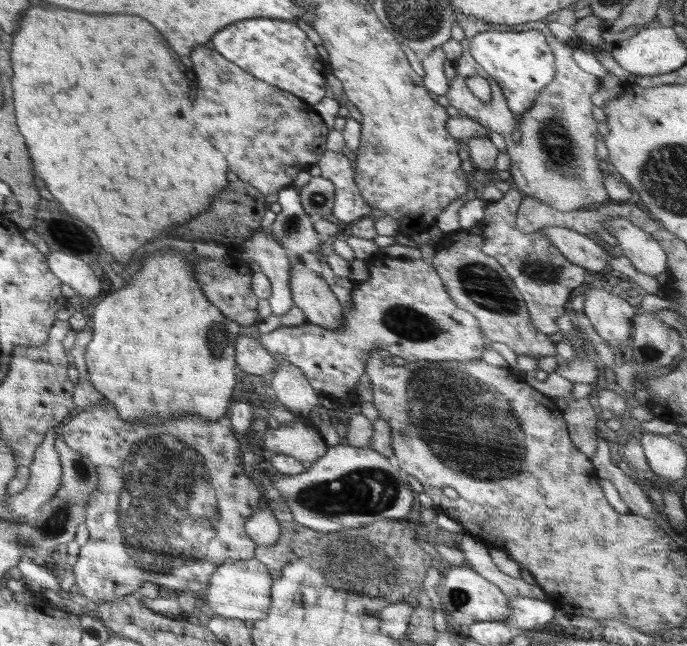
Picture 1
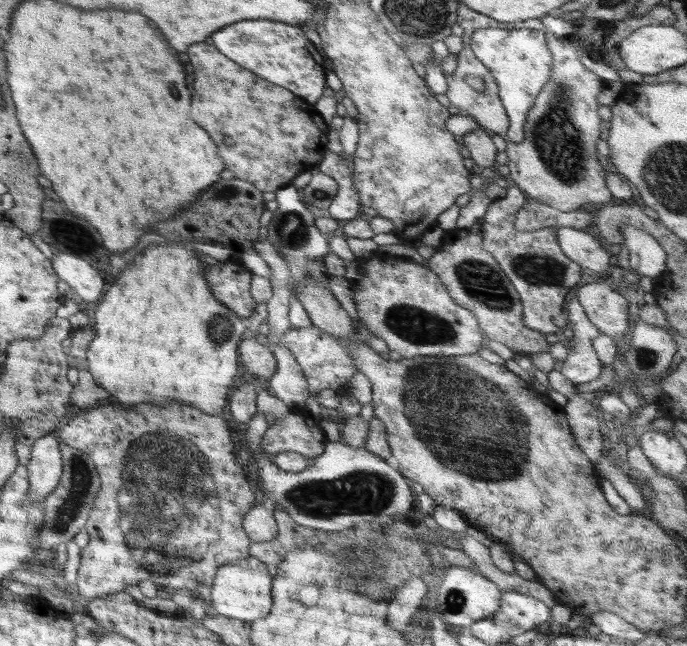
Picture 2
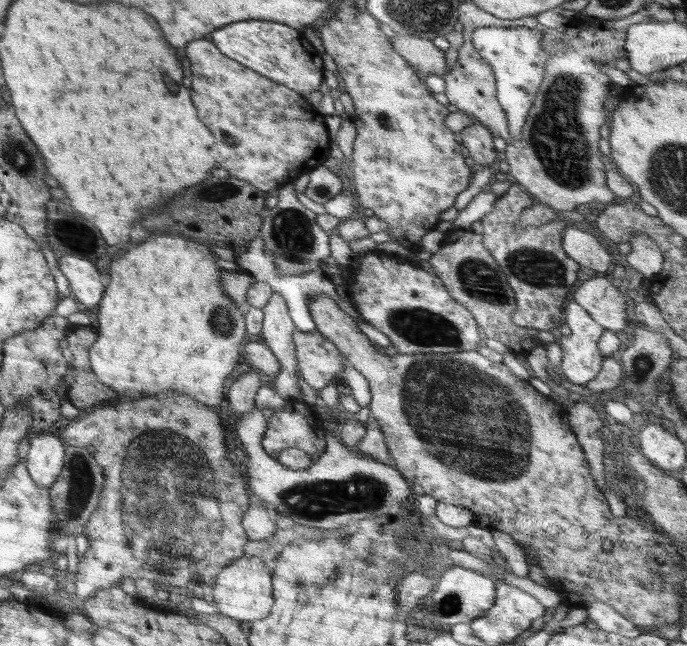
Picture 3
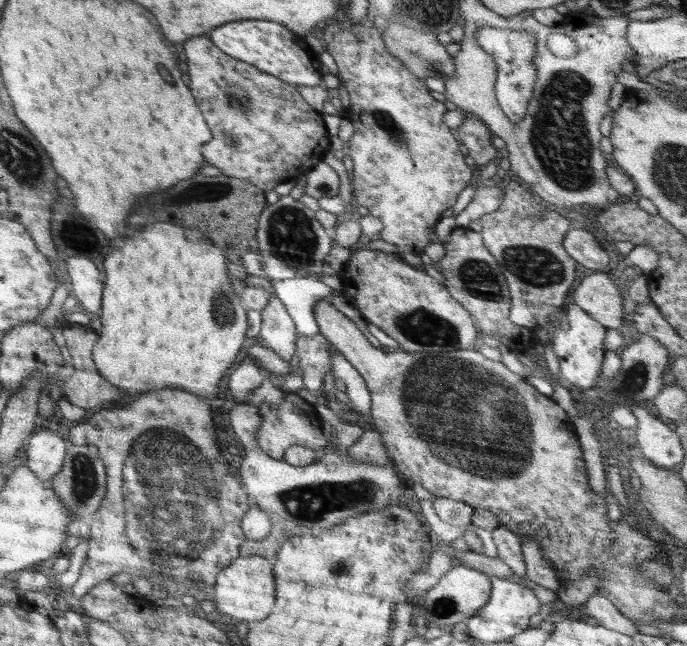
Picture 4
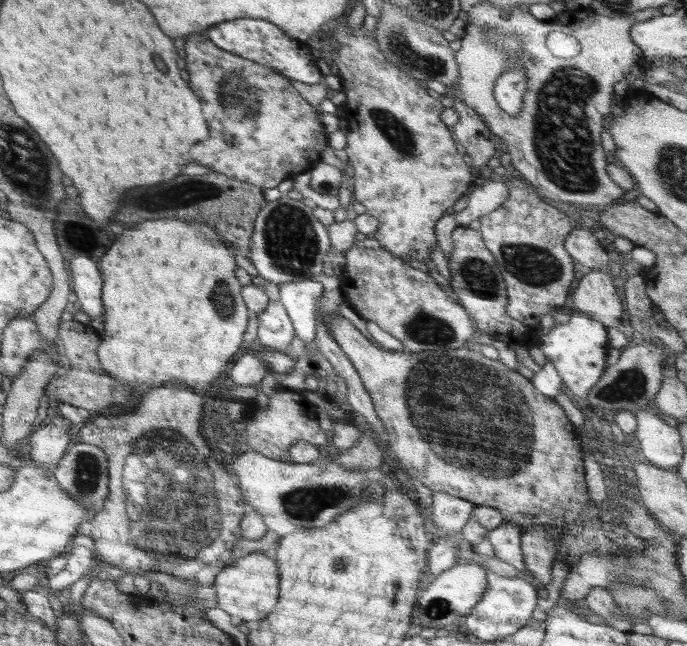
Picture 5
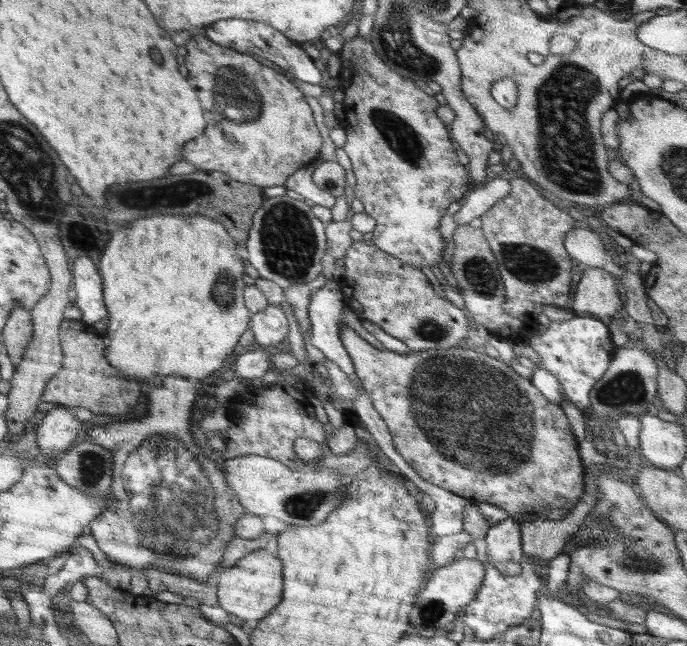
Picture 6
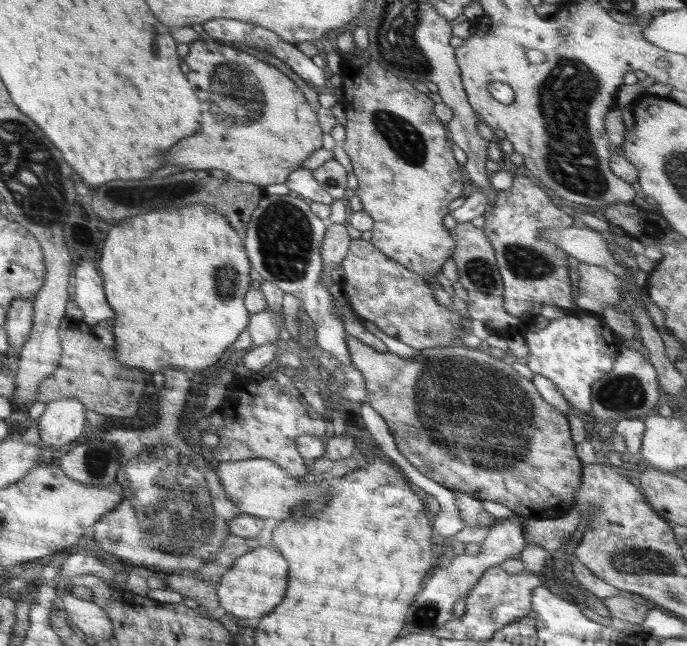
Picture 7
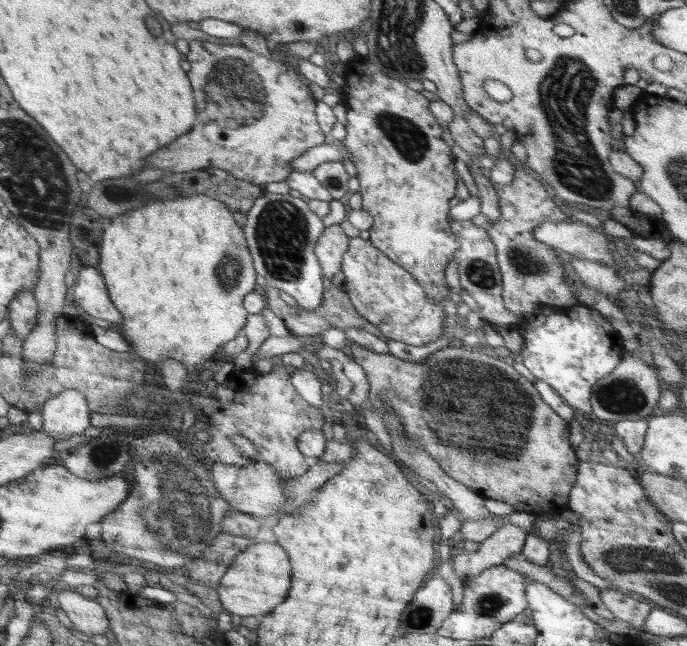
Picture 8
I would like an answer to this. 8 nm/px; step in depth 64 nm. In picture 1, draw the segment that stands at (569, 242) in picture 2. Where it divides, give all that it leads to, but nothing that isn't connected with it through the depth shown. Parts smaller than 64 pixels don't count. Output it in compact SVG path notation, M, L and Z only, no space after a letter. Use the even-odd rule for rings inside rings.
M544 226L543 232L555 248L570 262L583 266L588 271L607 272L609 267L606 250L591 237L579 234L566 227Z

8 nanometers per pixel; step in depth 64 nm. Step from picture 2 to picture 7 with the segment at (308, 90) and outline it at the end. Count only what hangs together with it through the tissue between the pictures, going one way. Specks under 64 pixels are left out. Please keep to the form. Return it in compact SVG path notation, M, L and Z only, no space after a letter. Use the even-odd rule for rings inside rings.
M208 20L204 24L204 33L212 39L231 44L232 47L242 48L242 50L252 50L255 54L257 54L256 50L259 50L259 48L264 49L276 56L276 58L279 58L304 81L313 83L316 87L319 86L322 88L329 77L325 69L313 63L309 56L306 56L296 48L296 45L286 42L286 40L280 40L280 36L276 36L268 28L262 28L262 26L256 26L256 24L244 24L244 22L238 22L238 20Z

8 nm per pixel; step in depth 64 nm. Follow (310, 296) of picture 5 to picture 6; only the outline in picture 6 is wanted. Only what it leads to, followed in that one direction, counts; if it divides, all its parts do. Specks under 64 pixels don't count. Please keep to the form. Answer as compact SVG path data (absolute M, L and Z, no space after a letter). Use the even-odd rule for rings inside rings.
M321 274L316 280L308 282L308 284L290 287L285 291L286 299L288 299L288 302L292 305L294 317L296 317L298 325L300 326L299 329L303 336L307 356L312 359L314 365L324 364L326 357L311 343L312 328L310 328L309 324L308 303L310 303L310 293L322 288L326 280L326 277Z

